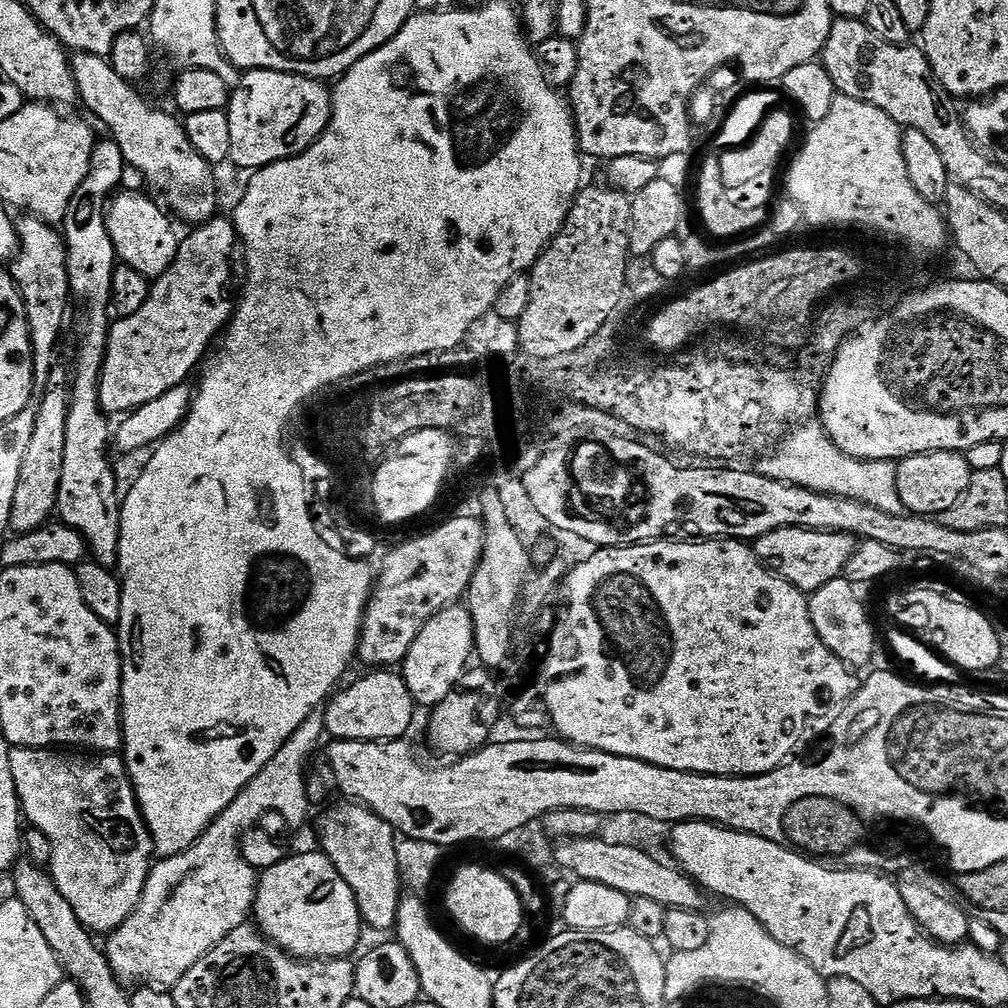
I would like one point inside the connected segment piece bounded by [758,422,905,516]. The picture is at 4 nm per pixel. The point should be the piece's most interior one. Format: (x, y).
(809, 458)

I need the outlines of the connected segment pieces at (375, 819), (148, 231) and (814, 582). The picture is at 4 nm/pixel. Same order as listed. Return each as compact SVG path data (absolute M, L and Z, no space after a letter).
M342 800L319 816L316 834L321 851L354 892L363 923L369 928L391 931L402 899L395 829L363 804Z
M117 191L108 206L110 242L114 242L117 261L149 278L166 274L178 254L181 242L181 237L176 236L176 228L172 225L173 217L163 207L160 209L150 197L140 192L124 191Z
M779 528L754 541L754 551L760 563L771 568L783 580L789 580L797 590L810 594L826 582L843 577L844 566L854 554L857 537L847 532L819 532L805 528Z

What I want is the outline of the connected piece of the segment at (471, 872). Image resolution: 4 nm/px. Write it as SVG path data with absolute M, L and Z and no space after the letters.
M468 864L456 872L448 888L448 912L473 936L484 944L508 944L520 932L526 913L514 886L506 882L503 871Z

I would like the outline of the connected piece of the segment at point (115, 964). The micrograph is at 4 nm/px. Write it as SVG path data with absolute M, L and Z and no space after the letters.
M313 710L306 722L302 722L302 726L298 726L298 730L294 730L294 734L286 738L278 754L274 754L274 758L270 758L270 762L266 762L266 766L262 766L262 770L258 770L254 778L250 778L250 782L237 794L234 802L230 802L230 806L226 806L226 810L222 810L222 814L214 818L214 822L186 851L157 859L153 863L138 906L132 911L130 918L126 918L126 922L122 922L122 926L115 928L107 937L106 955L117 980L128 986L176 984L182 974L186 974L186 970L190 970L190 966L198 962L198 958L218 946L218 942L222 942L226 934L238 930L238 926L245 924L253 915L258 873L250 866L250 862L246 862L246 858L242 858L242 834L257 827L264 813L269 810L309 807L304 767L307 766L308 759L315 754L320 739L325 739L325 736L323 711Z

